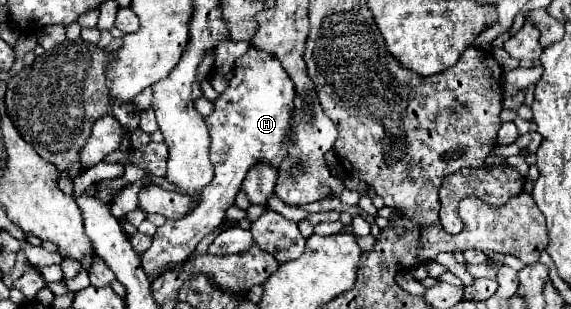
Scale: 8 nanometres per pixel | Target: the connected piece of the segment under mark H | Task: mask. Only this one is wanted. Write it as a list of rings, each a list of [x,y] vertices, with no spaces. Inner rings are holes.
[[[249,46],[249,50],[235,62],[235,78],[229,80],[229,88],[215,102],[215,112],[205,118],[211,136],[209,156],[215,176],[211,184],[203,188],[203,200],[193,212],[181,220],[167,220],[157,228],[151,248],[141,256],[141,268],[149,282],[157,280],[171,266],[183,264],[203,236],[223,222],[225,210],[235,204],[235,194],[241,190],[241,182],[251,166],[267,162],[273,168],[279,168],[279,162],[287,156],[283,142],[293,122],[293,98],[295,88],[281,62],[273,54]]]

